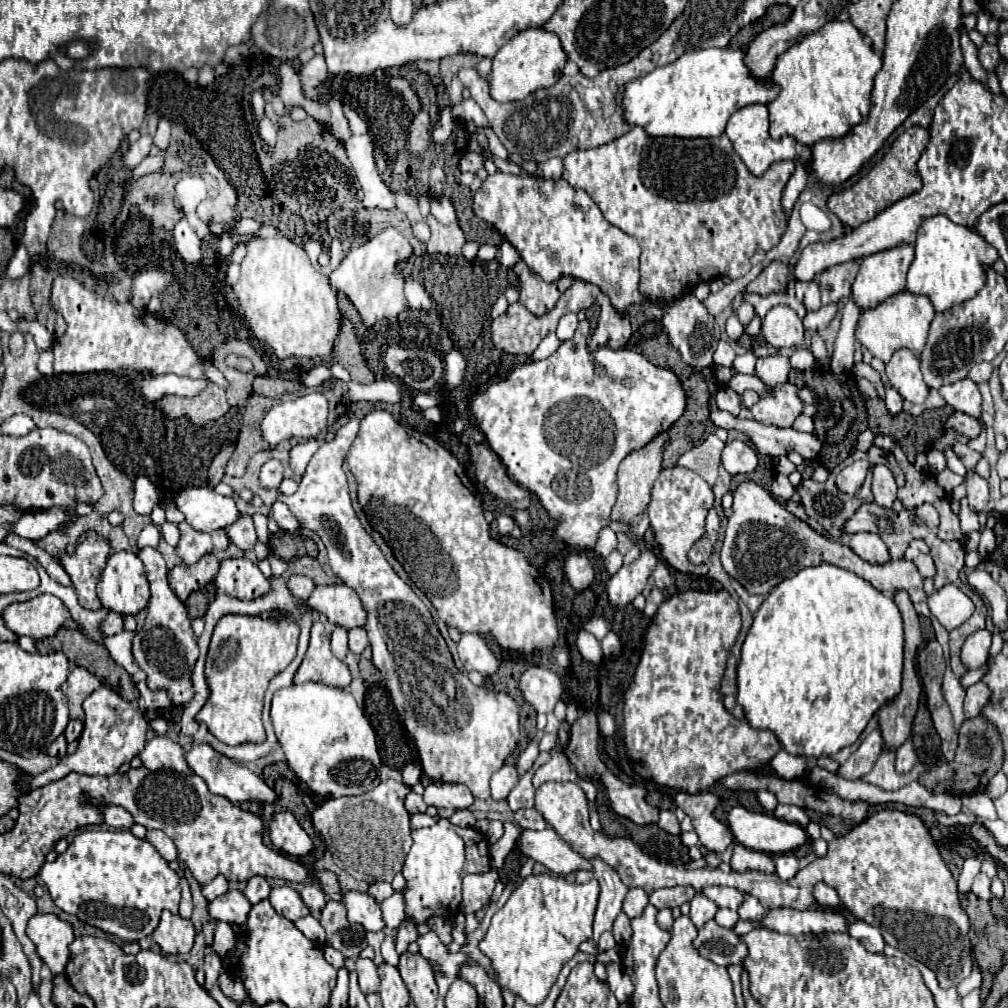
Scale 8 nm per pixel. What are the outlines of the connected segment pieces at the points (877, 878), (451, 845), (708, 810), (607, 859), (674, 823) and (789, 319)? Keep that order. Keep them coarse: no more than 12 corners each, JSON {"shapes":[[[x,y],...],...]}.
{"shapes":[[[879,810],[793,880],[731,872],[763,906],[817,882],[923,962],[971,974],[969,920],[927,826]],[[441,818],[413,830],[405,914],[453,918],[467,870],[489,870],[489,843]],[[679,792],[675,804],[693,820],[699,842],[723,852],[731,830],[713,816],[711,792]],[[545,782],[535,808],[587,860],[601,858],[629,888],[723,886],[719,868],[685,870],[631,838],[589,826],[575,782]],[[661,810],[657,826],[669,834],[681,834],[671,810]],[[789,306],[763,318],[761,336],[775,348],[803,342],[801,318]]]}

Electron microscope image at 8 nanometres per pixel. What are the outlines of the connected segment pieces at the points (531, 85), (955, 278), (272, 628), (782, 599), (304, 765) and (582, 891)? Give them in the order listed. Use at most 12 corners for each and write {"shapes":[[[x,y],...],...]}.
{"shapes":[[[543,28],[515,34],[493,58],[489,94],[523,100],[557,82],[561,42]],[[945,216],[915,240],[905,292],[935,312],[973,298],[997,250]],[[223,616],[197,714],[229,746],[263,742],[263,694],[299,624]],[[821,562],[759,606],[737,702],[789,754],[901,692],[893,598]],[[275,692],[289,768],[315,794],[379,784],[375,732],[349,692]],[[525,878],[479,950],[541,1004],[589,940],[595,880]]]}

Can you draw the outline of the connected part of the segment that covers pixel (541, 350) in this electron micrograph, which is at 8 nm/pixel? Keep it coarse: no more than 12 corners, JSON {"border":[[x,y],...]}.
{"border":[[551,332],[533,352],[533,360],[549,358],[561,346]]}

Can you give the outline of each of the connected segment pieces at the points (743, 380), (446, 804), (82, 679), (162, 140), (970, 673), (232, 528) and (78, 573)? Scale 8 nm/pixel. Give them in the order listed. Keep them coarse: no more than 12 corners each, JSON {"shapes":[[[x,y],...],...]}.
{"shapes":[[[735,374],[729,384],[737,394],[755,390],[763,394],[763,382],[757,376]],[[429,784],[425,804],[461,810],[473,804],[463,784]],[[79,666],[69,674],[63,692],[69,716],[85,718],[81,704],[101,682]],[[161,118],[155,132],[155,146],[165,150],[169,146],[171,122]],[[989,662],[961,676],[961,686],[969,688],[983,680],[989,672]],[[251,516],[239,518],[225,528],[229,540],[241,550],[253,548],[257,534]],[[95,532],[81,536],[73,556],[59,560],[79,604],[101,608],[95,596],[111,548]]]}

